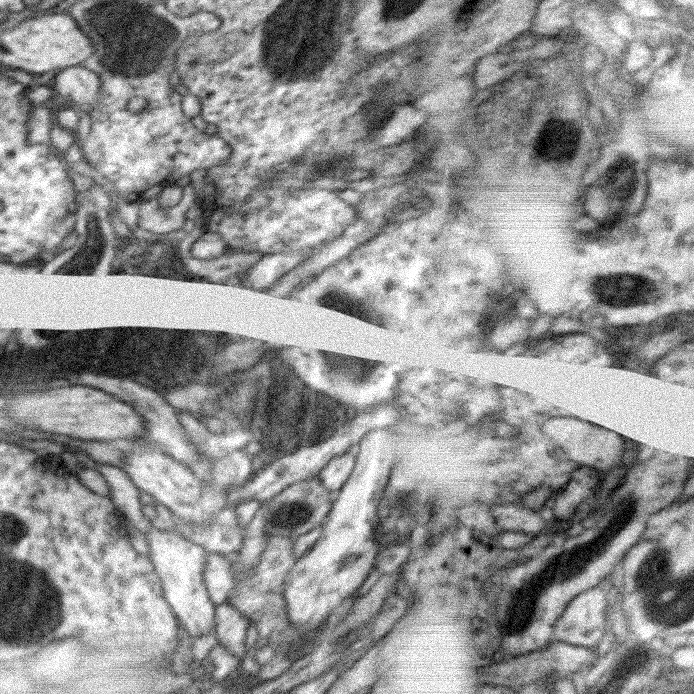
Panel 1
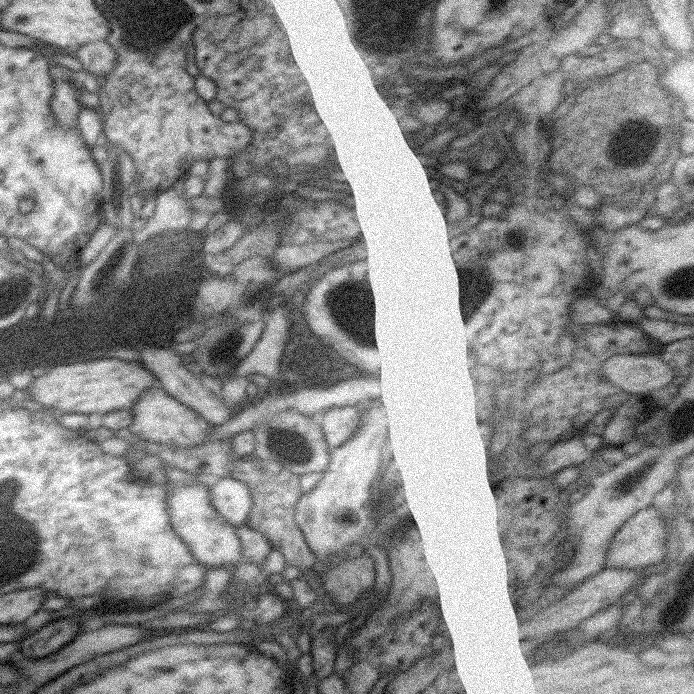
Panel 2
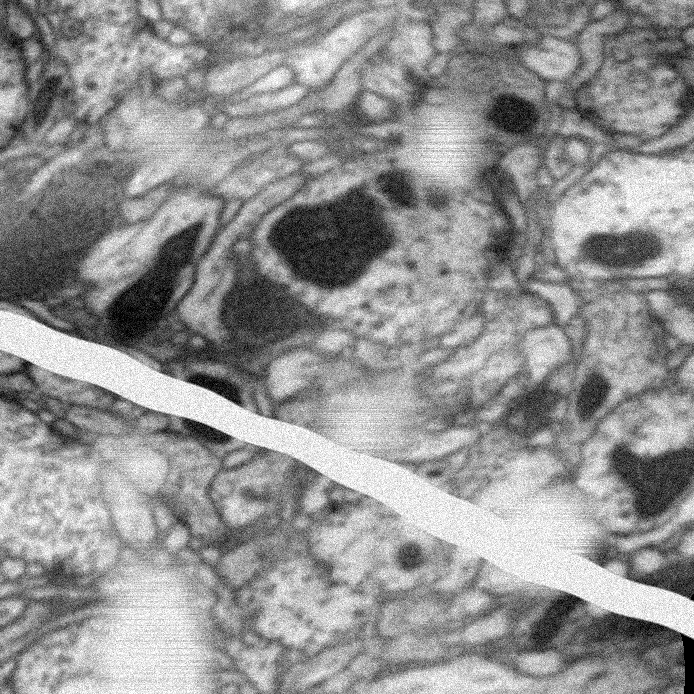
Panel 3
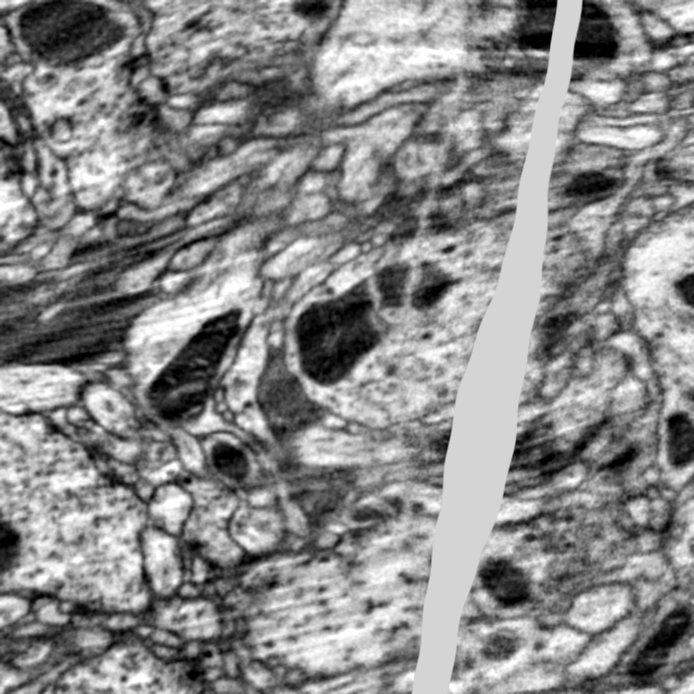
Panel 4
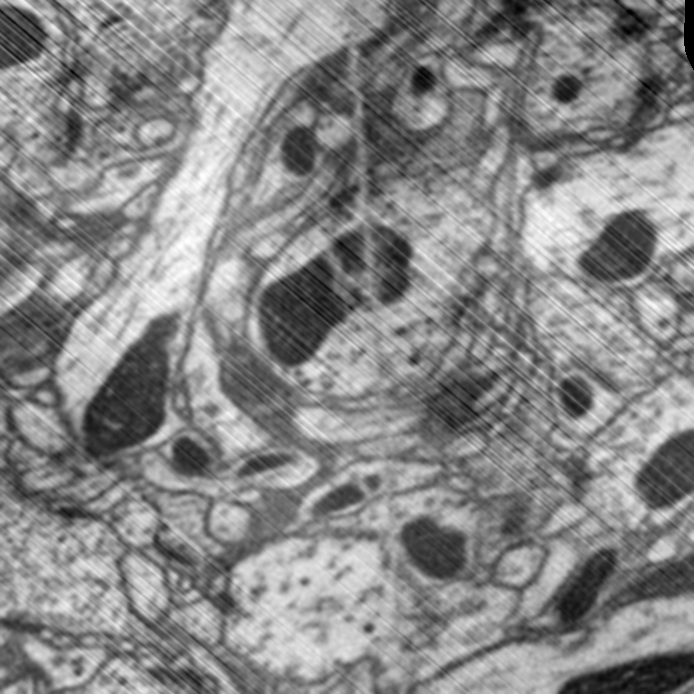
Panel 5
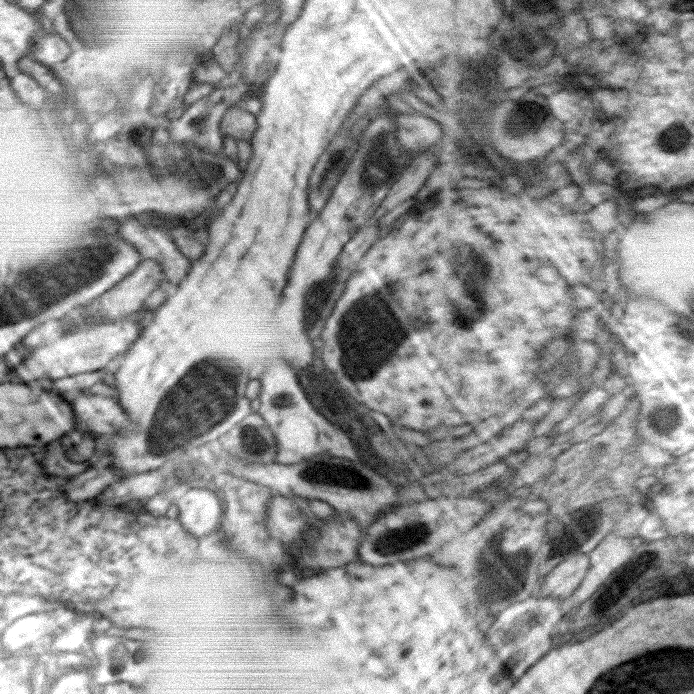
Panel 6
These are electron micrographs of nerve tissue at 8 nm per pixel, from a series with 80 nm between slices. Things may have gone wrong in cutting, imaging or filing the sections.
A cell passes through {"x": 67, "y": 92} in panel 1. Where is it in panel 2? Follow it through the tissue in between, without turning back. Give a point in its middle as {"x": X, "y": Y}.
{"x": 99, "y": 59}

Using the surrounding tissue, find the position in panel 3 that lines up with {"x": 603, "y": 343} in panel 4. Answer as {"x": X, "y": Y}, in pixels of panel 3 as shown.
{"x": 536, "y": 286}

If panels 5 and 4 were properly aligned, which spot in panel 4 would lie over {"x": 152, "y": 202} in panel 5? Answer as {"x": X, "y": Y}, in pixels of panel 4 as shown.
{"x": 224, "y": 199}

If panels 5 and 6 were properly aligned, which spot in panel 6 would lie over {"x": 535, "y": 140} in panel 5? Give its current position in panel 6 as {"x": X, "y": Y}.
{"x": 638, "y": 186}

